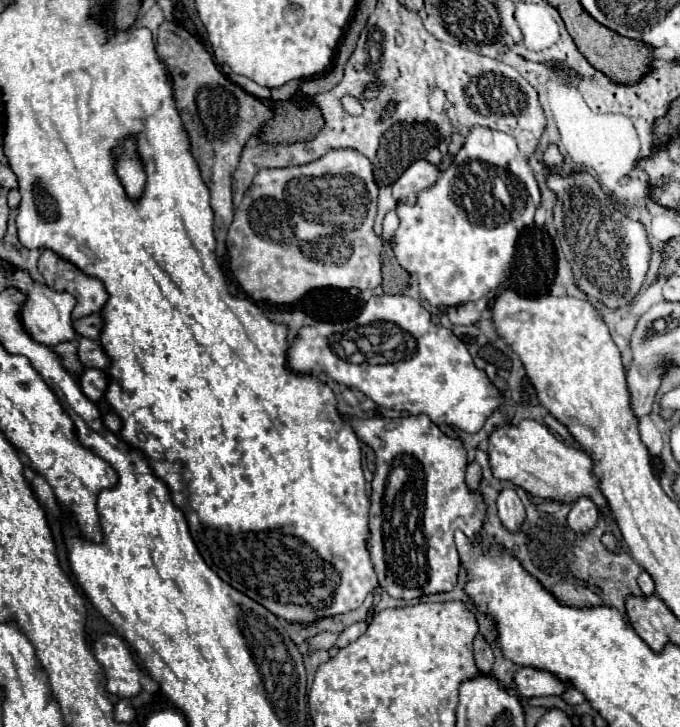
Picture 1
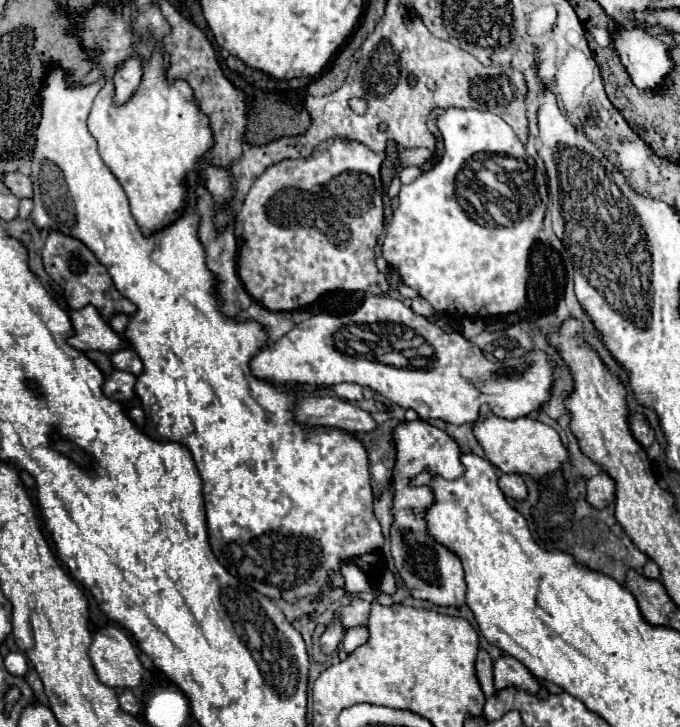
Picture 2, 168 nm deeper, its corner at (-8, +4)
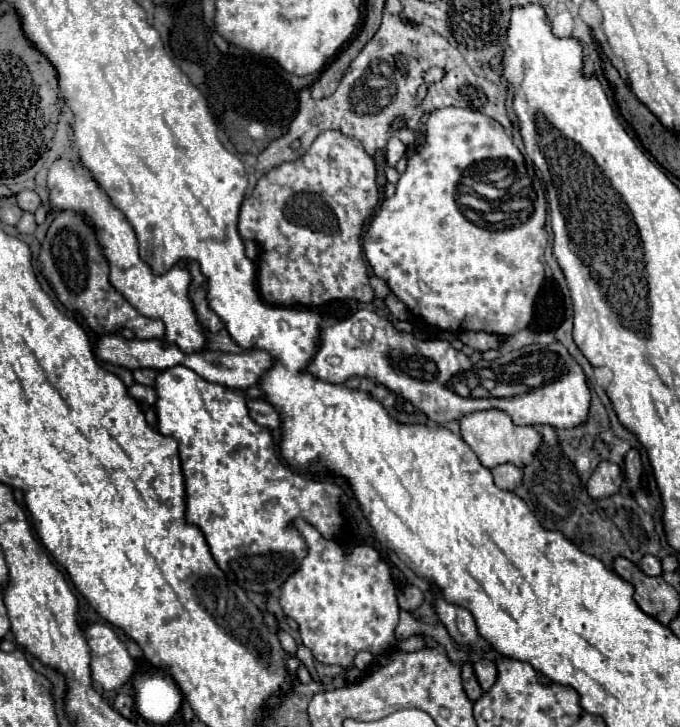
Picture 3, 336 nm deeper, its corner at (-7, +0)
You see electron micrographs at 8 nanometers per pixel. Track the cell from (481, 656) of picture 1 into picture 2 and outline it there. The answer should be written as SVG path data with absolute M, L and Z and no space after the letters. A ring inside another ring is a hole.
M480 649L478 659L476 659L476 675L478 675L478 681L480 681L480 687L482 687L484 695L486 697L496 695L496 687L494 687L494 663L492 663L490 655L484 649Z

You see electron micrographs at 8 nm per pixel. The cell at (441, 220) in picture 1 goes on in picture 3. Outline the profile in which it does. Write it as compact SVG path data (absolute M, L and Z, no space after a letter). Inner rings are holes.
M457 107L437 109L429 115L425 127L425 143L415 149L413 157L409 157L395 195L379 205L379 211L375 211L367 231L363 233L364 257L373 267L373 273L387 283L399 301L405 303L407 311L421 317L427 325L445 331L469 329L495 335L519 333L529 325L533 303L545 283L545 193L523 191L523 195L513 195L511 203L505 201L497 205L495 211L503 211L499 219L487 221L485 227L473 225L463 215L455 195L463 171L479 159L511 159L515 165L521 165L523 155L497 121L479 111Z

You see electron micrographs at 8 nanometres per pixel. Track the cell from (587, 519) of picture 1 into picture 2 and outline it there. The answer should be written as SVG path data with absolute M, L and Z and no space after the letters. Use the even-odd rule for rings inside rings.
M598 473L588 481L586 495L592 507L608 507L614 503L614 481L606 473Z

